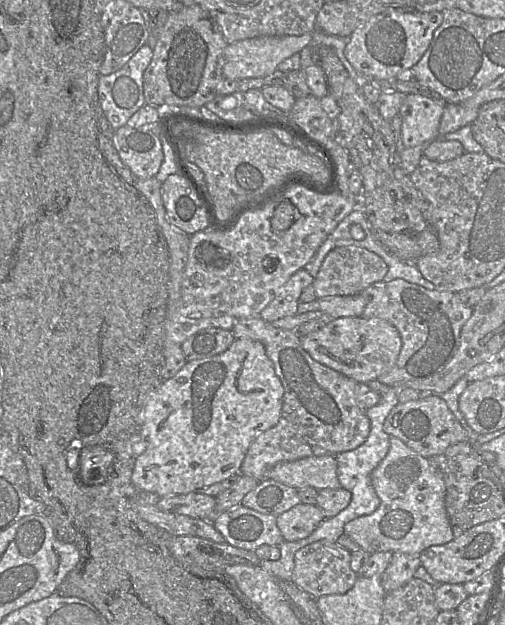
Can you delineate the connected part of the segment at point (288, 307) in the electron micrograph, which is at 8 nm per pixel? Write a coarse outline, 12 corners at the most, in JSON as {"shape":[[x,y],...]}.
{"shape":[[296,271],[261,311],[272,323],[297,314],[314,277]]}

